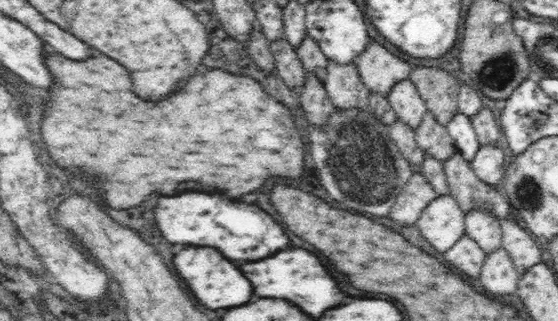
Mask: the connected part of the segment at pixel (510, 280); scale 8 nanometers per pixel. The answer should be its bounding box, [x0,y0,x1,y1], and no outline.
[480,247,521,295]

